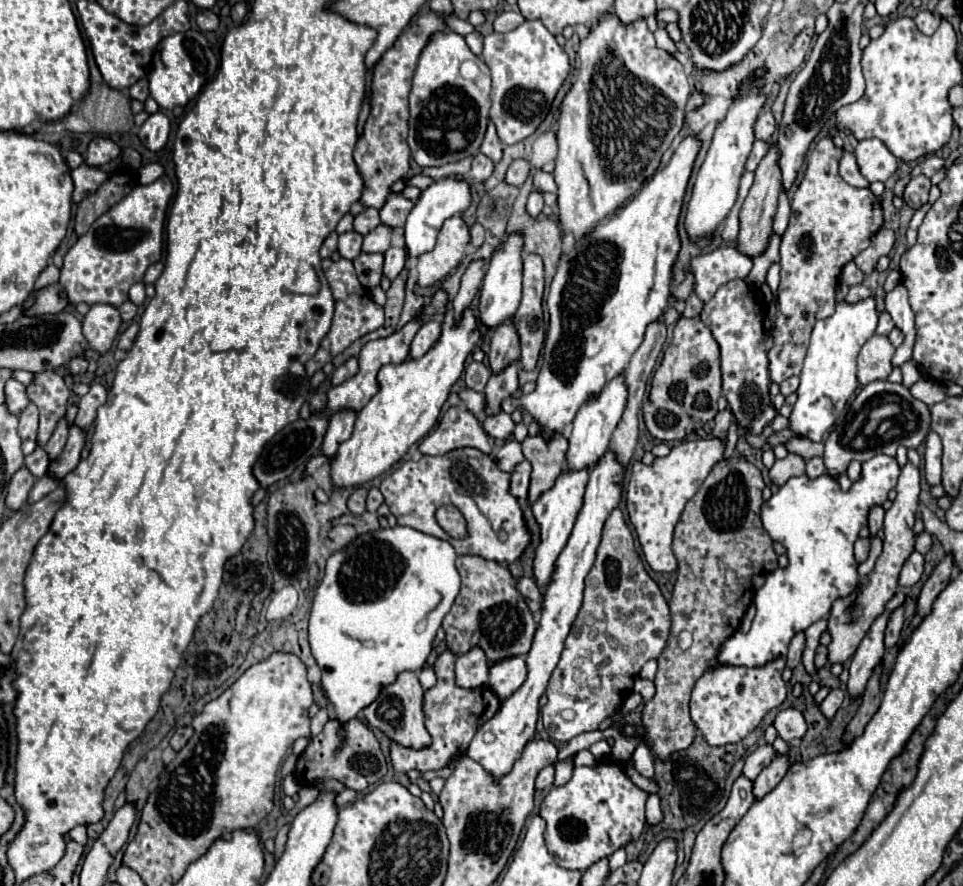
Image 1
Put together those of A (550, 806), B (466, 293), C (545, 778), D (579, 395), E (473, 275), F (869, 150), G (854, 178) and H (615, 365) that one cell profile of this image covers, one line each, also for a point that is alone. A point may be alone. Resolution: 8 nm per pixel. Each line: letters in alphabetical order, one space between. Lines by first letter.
A
B E
C
D H
F
G

